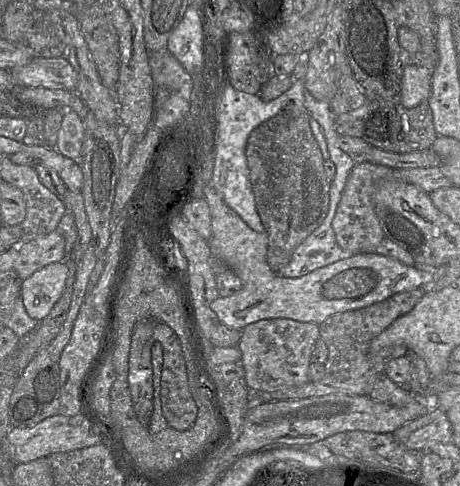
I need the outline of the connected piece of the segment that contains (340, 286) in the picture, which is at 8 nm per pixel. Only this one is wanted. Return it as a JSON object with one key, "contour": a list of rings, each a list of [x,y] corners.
{"contour":[[[212,181],[203,192],[211,216],[211,253],[242,282],[242,288],[236,294],[219,296],[210,305],[220,322],[230,328],[241,331],[251,323],[271,318],[319,325],[331,315],[370,306],[396,293],[420,289],[432,279],[430,272],[421,272],[415,266],[404,265],[397,259],[378,253],[354,254],[299,278],[280,276],[272,271],[266,260],[266,233],[250,229],[218,195]]]}

